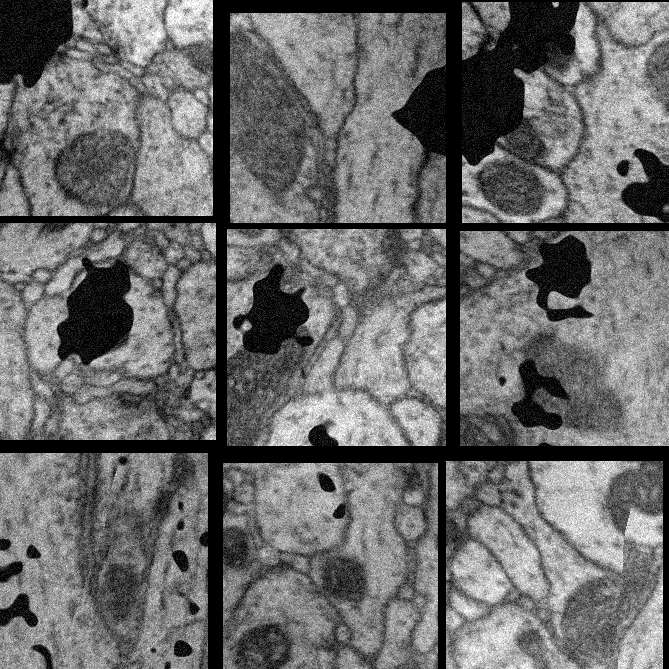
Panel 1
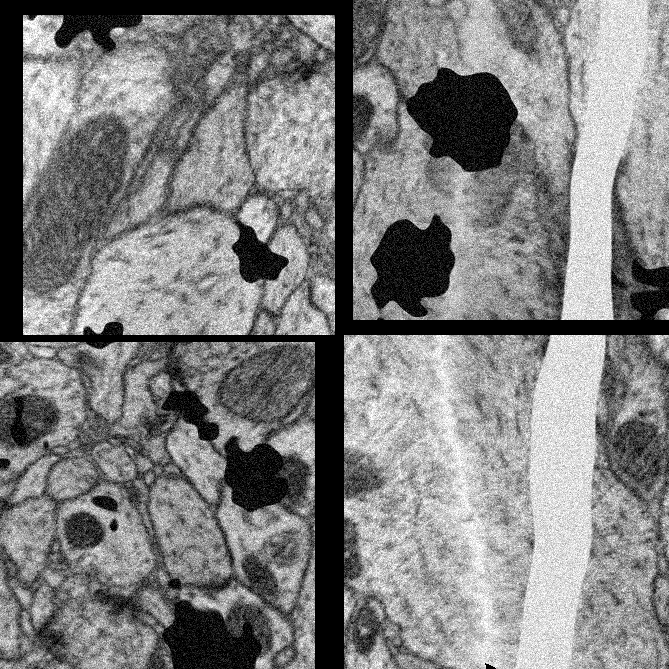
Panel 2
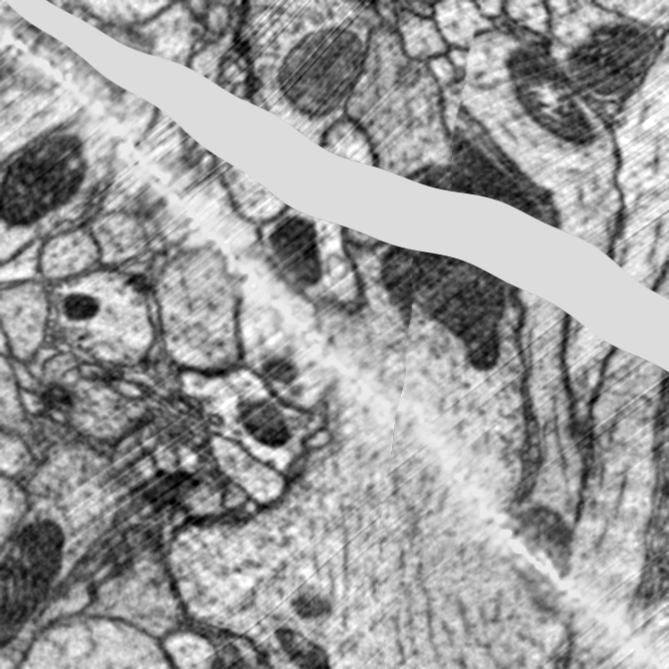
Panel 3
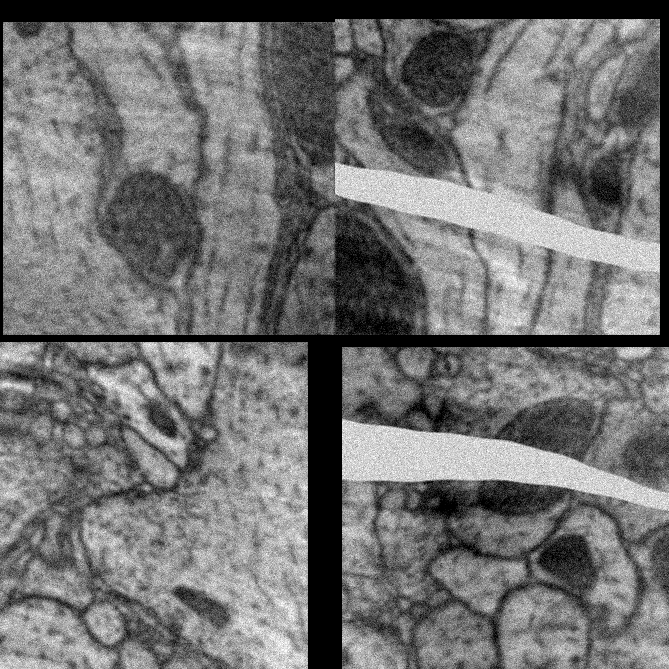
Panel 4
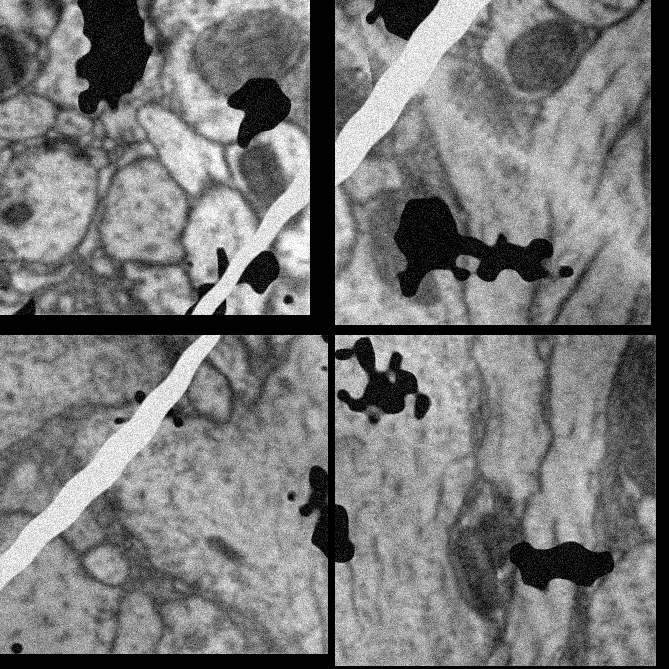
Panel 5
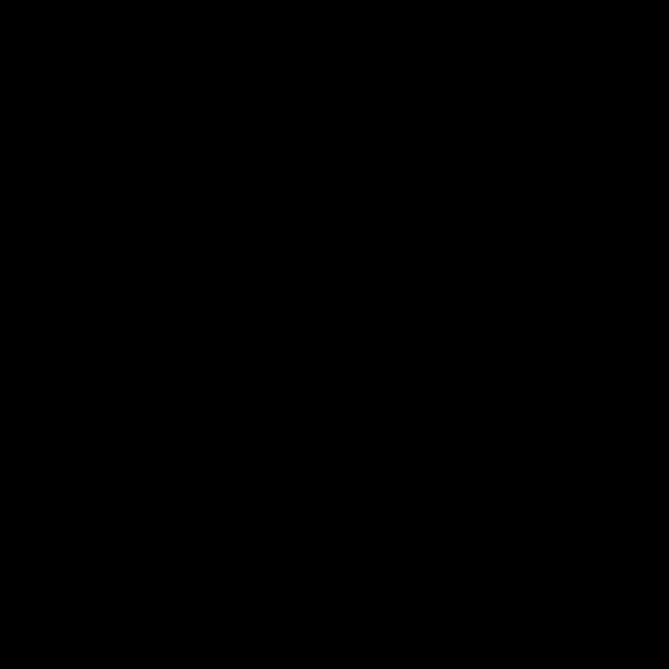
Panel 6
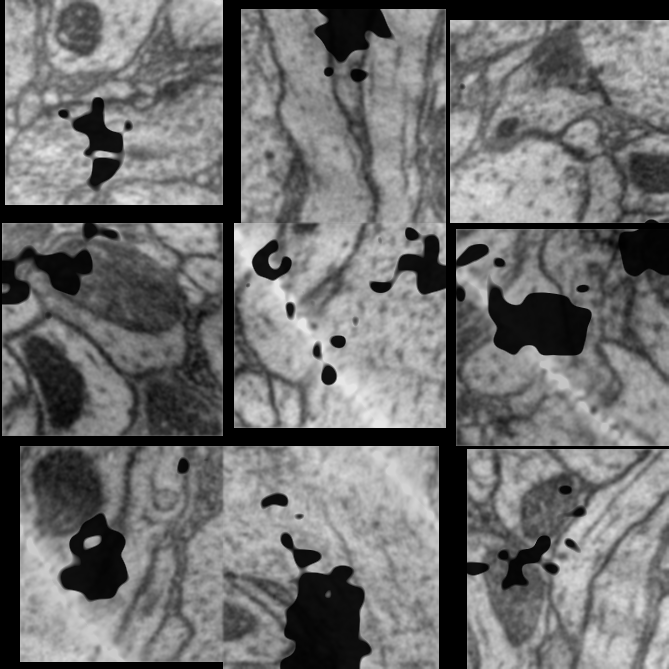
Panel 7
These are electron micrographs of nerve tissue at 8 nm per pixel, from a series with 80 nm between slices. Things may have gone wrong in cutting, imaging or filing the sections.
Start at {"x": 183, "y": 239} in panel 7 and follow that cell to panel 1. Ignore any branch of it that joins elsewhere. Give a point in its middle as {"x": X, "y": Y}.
{"x": 475, "y": 572}

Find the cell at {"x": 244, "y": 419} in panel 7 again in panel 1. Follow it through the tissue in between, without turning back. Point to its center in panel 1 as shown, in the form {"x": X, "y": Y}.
{"x": 474, "y": 235}

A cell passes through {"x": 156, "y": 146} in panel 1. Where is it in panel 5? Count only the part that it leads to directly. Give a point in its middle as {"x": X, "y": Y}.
{"x": 339, "y": 87}

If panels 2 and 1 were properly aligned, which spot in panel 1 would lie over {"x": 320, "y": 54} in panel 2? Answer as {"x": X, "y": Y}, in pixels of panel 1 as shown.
{"x": 489, "y": 277}

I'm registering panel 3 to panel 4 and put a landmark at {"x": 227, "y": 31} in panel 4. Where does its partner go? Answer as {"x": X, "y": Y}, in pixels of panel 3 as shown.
{"x": 631, "y": 387}

